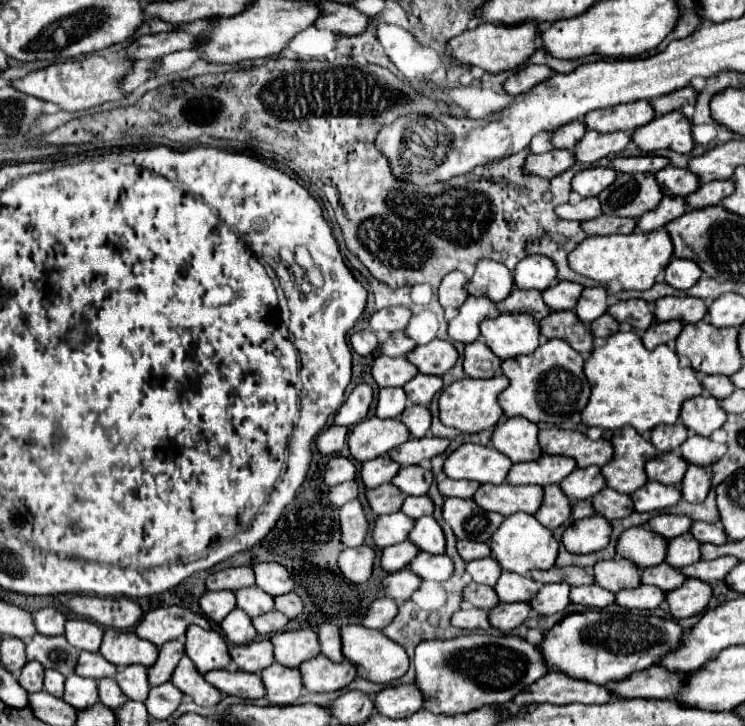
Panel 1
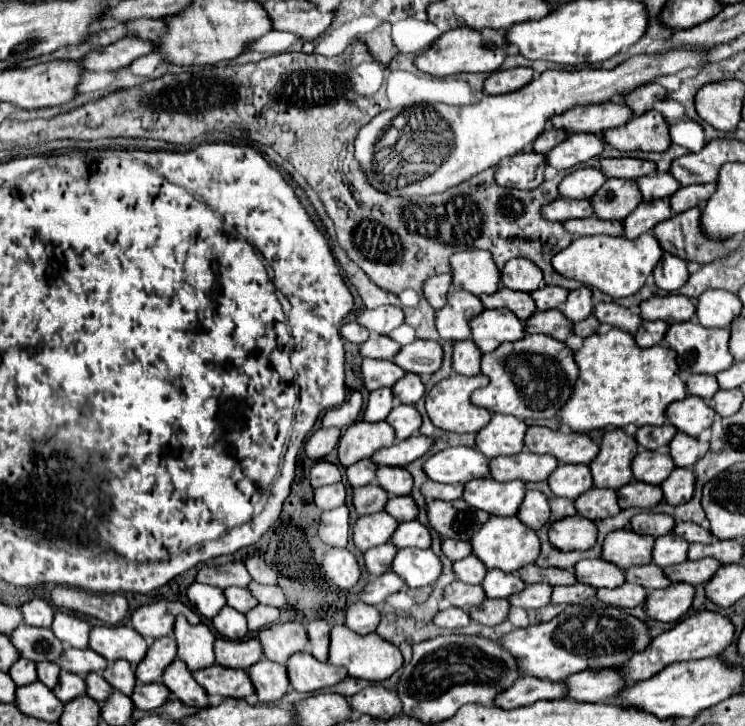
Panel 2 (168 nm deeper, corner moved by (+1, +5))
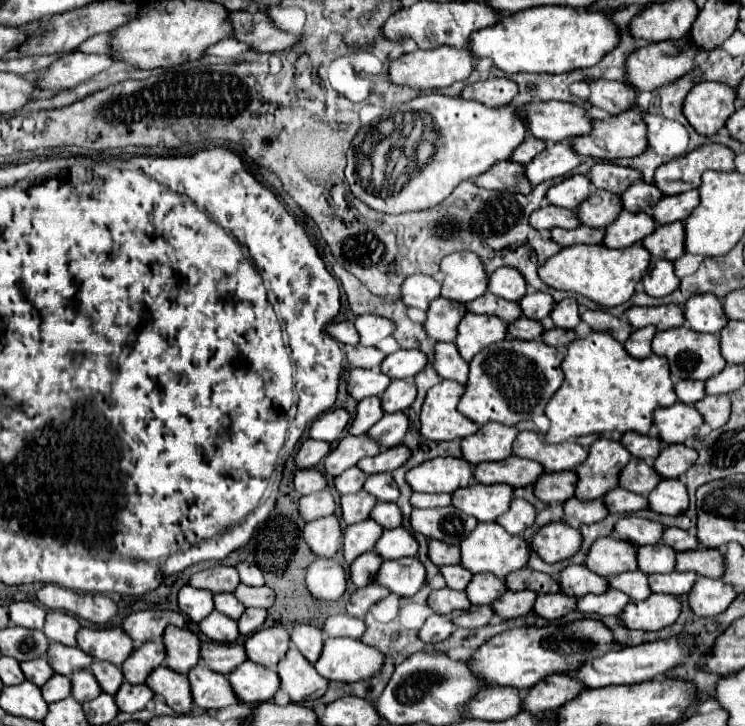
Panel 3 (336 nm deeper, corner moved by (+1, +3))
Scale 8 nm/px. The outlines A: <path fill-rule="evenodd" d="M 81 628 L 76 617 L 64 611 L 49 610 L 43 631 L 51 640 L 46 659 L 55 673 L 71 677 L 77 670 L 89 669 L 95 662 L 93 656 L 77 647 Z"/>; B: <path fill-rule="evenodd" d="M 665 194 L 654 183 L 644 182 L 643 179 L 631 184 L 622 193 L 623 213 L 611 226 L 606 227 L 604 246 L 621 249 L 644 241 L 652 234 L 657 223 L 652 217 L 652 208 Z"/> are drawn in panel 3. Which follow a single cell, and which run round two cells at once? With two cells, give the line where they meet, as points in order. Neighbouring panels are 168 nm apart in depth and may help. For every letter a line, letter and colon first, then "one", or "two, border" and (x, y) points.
A: two, border (51, 642), (55, 641), (76, 647)
B: two, border (624, 210), (637, 211), (650, 213)

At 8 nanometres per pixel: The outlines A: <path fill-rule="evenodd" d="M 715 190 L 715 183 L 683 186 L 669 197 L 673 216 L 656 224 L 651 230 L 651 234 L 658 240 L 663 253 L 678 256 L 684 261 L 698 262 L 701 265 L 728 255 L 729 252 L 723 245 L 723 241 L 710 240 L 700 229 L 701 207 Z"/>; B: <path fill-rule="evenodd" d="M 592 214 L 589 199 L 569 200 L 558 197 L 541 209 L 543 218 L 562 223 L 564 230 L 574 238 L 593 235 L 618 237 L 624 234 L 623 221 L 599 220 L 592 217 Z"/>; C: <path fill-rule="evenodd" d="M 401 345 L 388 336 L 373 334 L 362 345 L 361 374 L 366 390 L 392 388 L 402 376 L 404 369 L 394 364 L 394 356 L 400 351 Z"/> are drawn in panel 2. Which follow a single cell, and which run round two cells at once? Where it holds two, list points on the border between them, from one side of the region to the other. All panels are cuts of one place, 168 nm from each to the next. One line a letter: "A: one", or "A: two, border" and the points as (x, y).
A: two, border (700, 207), (691, 207), (680, 213), (673, 214)
B: two, border (591, 217), (570, 218), (562, 223)
C: two, border (362, 358), (371, 357), (390, 359), (392, 361)

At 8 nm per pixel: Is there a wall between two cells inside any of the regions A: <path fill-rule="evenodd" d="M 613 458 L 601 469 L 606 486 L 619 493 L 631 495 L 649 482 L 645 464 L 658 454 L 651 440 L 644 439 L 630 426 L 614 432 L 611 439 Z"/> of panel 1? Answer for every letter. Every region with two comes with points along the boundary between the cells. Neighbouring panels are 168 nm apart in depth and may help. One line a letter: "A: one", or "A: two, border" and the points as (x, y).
A: one

